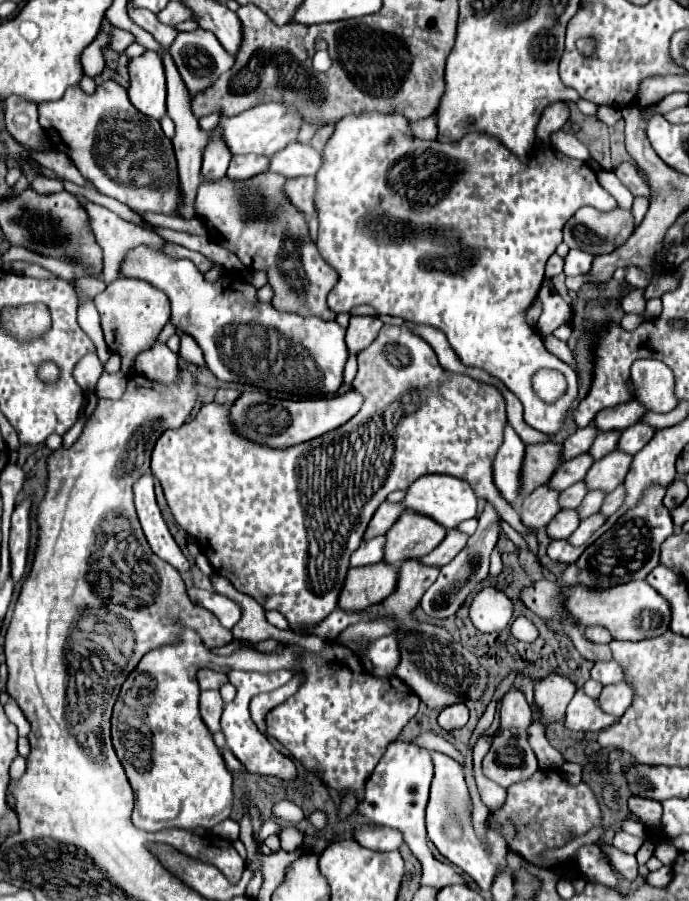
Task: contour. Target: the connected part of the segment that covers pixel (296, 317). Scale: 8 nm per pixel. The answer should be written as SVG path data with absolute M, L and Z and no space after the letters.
M137 246L137 248L131 248L123 260L121 260L121 266L119 266L119 274L125 276L125 278L141 278L149 284L153 284L155 288L163 290L169 300L171 300L171 322L175 324L177 330L181 332L187 332L191 334L197 344L201 346L203 354L205 354L205 362L209 366L209 370L223 382L241 382L241 384L251 384L251 386L257 386L257 388L263 388L263 390L277 390L277 392L289 392L289 394L295 394L299 398L317 398L317 396L323 396L323 394L335 394L339 390L339 386L343 384L343 366L347 362L347 346L345 346L345 330L337 324L337 322L325 322L321 318L315 318L315 316L301 316L301 314L295 314L295 312L281 312L277 310L273 304L263 304L259 306L259 300L257 300L257 288L249 282L243 282L243 280L235 280L229 284L229 278L225 280L215 280L215 282L207 282L203 278L203 274L191 264L191 260L177 260L177 258L171 258L169 254L165 254L163 250L157 250L157 248L151 248L151 246Z

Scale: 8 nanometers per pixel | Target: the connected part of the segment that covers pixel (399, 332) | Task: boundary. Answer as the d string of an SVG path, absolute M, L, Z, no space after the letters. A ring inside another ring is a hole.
M407 326L381 330L379 336L357 354L357 360L359 372L353 380L353 388L365 396L365 404L359 414L329 434L291 448L271 448L235 430L229 418L231 404L209 402L201 406L193 422L177 430L167 430L155 444L151 456L151 472L159 478L177 524L199 542L197 546L213 570L227 578L239 592L255 598L265 610L281 612L293 630L313 626L337 608L351 568L349 558L359 548L367 522L373 518L377 506L387 494L407 490L425 474L451 474L467 480L477 498L495 502L499 514L503 514L503 520L513 530L523 536L537 534L537 530L521 522L515 508L499 498L499 490L495 490L491 482L491 458L495 458L499 442L503 442L503 422L507 422L505 402L497 388L481 386L481 382L473 378L443 370L433 348ZM363 432L367 438L361 438Z

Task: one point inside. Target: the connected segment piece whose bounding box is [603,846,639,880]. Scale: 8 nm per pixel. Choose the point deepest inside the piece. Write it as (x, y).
(625, 864)

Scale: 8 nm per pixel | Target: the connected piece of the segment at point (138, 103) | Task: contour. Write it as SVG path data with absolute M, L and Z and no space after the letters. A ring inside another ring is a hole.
M145 52L133 58L129 64L129 100L145 116L161 120L167 114L165 108L165 72L157 52Z

